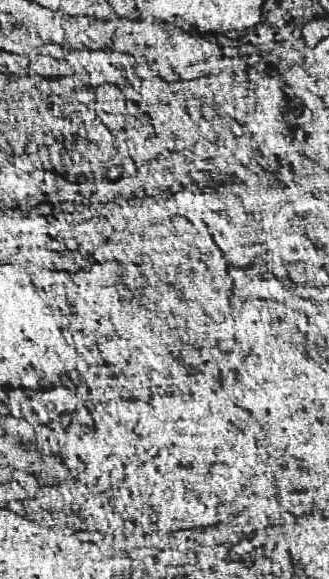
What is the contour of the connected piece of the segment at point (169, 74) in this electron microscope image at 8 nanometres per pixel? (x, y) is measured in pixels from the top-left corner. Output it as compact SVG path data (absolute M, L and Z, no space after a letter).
M107 19L107 21L93 21L89 25L91 37L101 41L105 47L109 47L111 51L119 51L119 53L131 53L131 55L141 55L145 57L151 67L157 71L157 75L173 85L175 89L183 89L183 81L181 81L181 71L189 65L195 65L203 59L207 59L211 55L211 45L195 35L189 33L179 33L175 29L167 29L161 25L153 25L153 23L145 23L145 21L129 21L129 19Z

